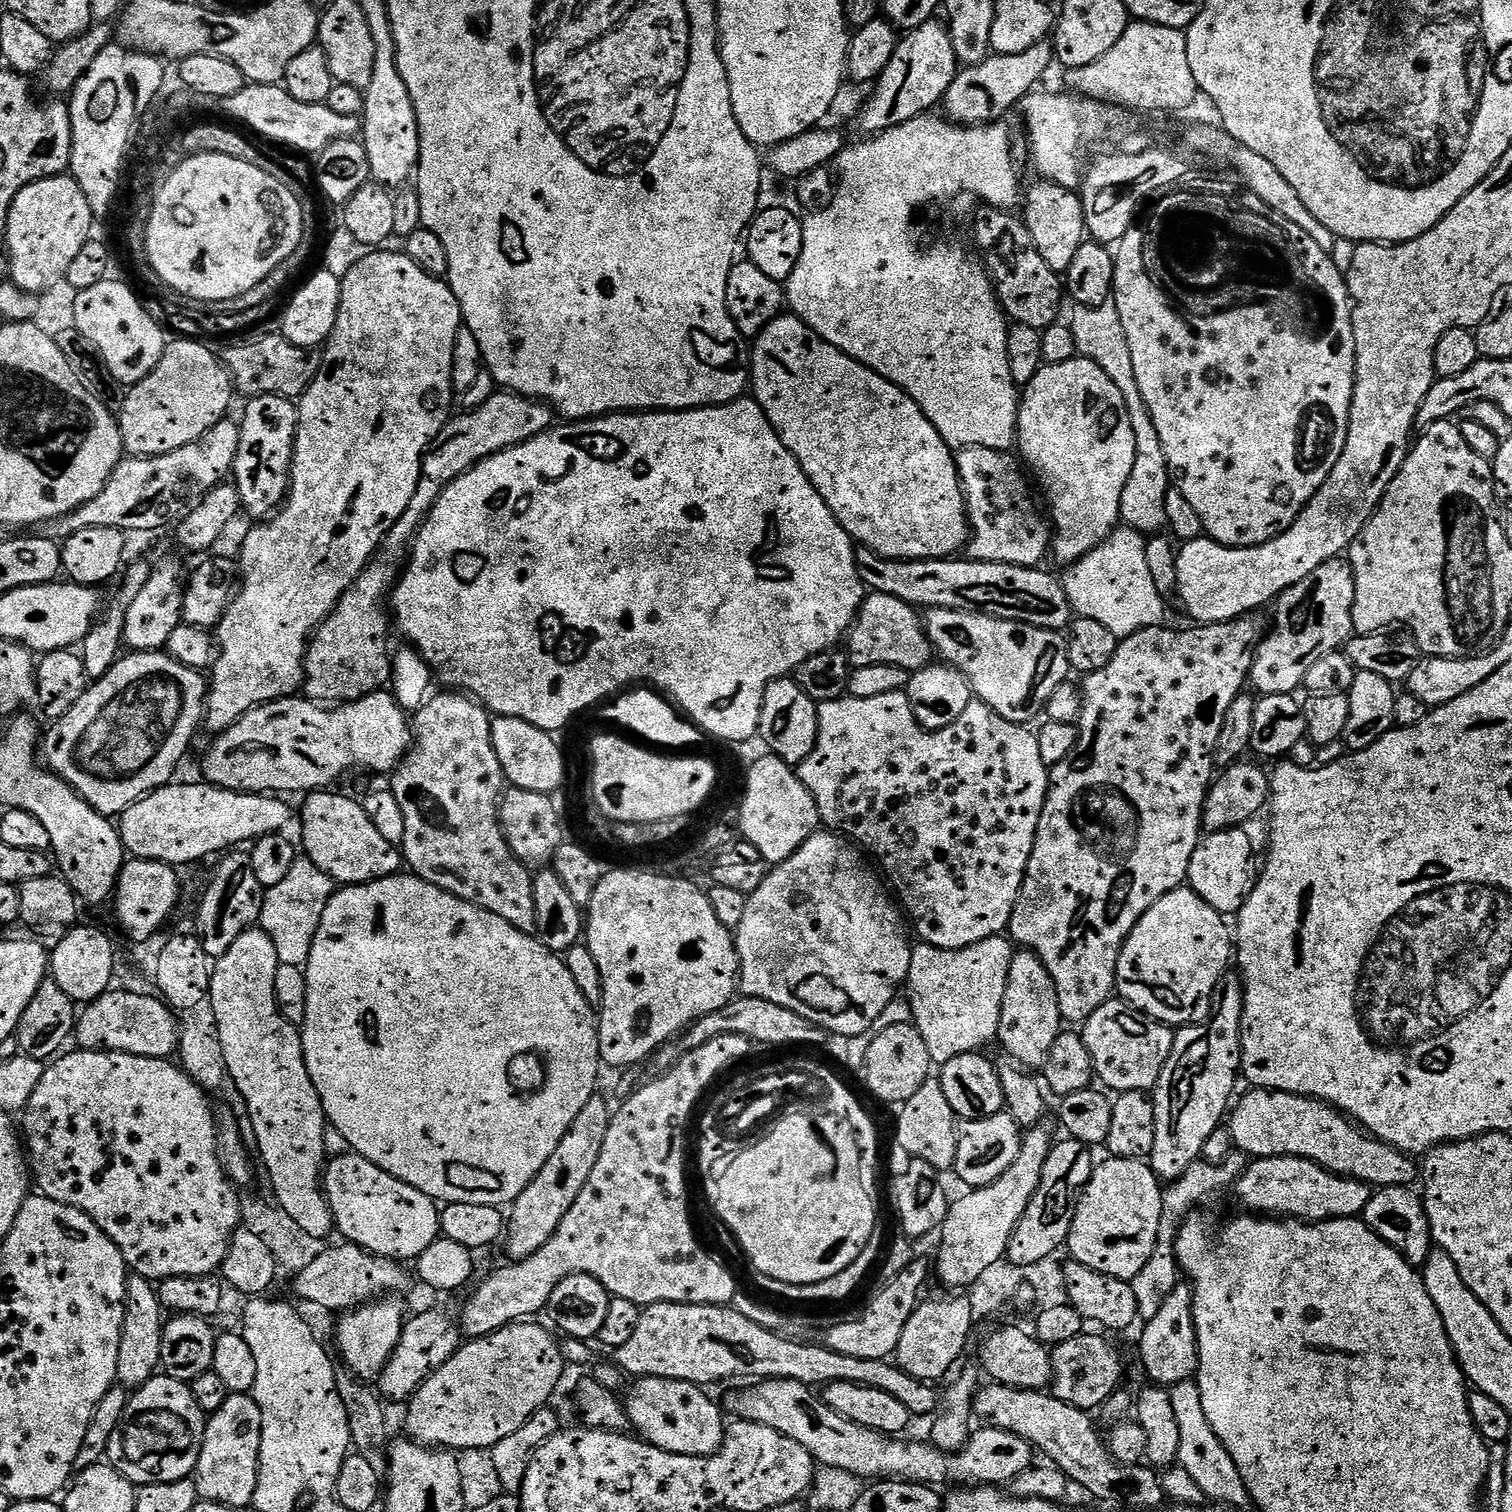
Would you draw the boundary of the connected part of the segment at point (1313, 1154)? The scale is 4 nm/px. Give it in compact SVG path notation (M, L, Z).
M1270 1088L1248 1091L1252 1092L1246 1093L1241 1100L1239 1097L1230 1112L1232 1143L1241 1153L1252 1158L1306 1158L1335 1176L1350 1176L1376 1190L1413 1183L1412 1175L1418 1172L1417 1161L1415 1164L1412 1161L1415 1159L1365 1132L1339 1108L1312 1096L1299 1096L1293 1092L1273 1092Z

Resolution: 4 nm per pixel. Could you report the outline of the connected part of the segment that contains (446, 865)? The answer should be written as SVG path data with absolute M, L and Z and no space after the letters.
M448 690L445 696L435 696L415 713L414 747L390 776L390 790L406 818L403 859L426 882L498 914L498 918L506 918L518 930L535 933L533 873L512 853L500 828L499 807L506 781L492 741L493 717L471 695Z

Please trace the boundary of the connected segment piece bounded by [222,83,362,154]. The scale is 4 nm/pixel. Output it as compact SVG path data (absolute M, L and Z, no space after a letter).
M249 83L238 94L222 101L222 108L228 116L241 120L245 129L253 128L260 136L273 140L276 144L285 144L288 148L297 148L300 152L324 152L334 142L351 140L362 132L360 116L347 116L330 110L327 102L322 104L303 104L289 94L288 89L274 84Z

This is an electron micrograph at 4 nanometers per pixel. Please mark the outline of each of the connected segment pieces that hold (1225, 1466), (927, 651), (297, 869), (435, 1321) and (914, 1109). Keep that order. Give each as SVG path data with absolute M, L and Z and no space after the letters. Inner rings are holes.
M1183 1380L1181 1384L1173 1384L1170 1388L1172 1401L1174 1402L1174 1414L1178 1418L1178 1438L1180 1439L1179 1467L1184 1467L1184 1472L1196 1483L1196 1488L1204 1496L1209 1496L1216 1504L1225 1504L1228 1508L1249 1508L1253 1507L1250 1494L1246 1490L1246 1482L1242 1482L1242 1474L1238 1474L1238 1466L1234 1466L1234 1458L1222 1446L1218 1434L1206 1422L1206 1410L1202 1410L1202 1394L1199 1383L1192 1380Z
M869 591L865 595L860 612L847 633L846 644L847 640L846 655L852 668L889 664L905 668L911 674L934 660L934 649L921 613L913 605L902 602L902 598L890 594Z
M307 858L296 859L286 878L282 878L278 886L265 891L258 924L274 942L274 950L278 950L282 964L303 968L308 963L314 934L318 934L318 922L322 922L322 910L326 910L333 891L332 879Z
M432 1308L429 1312L420 1312L413 1320L412 1317L405 1319L404 1333L400 1336L396 1352L388 1361L388 1367L379 1377L379 1395L388 1402L411 1400L413 1394L460 1349L461 1343L462 1329L457 1317L443 1312L440 1308Z
M930 1078L925 1084L918 1086L918 1090L914 1090L914 1094L899 1105L898 1112L900 1117L896 1120L897 1146L912 1160L926 1162L941 1174L951 1173L958 1158L958 1117L950 1102L946 1102L946 1093L942 1090L939 1079Z

